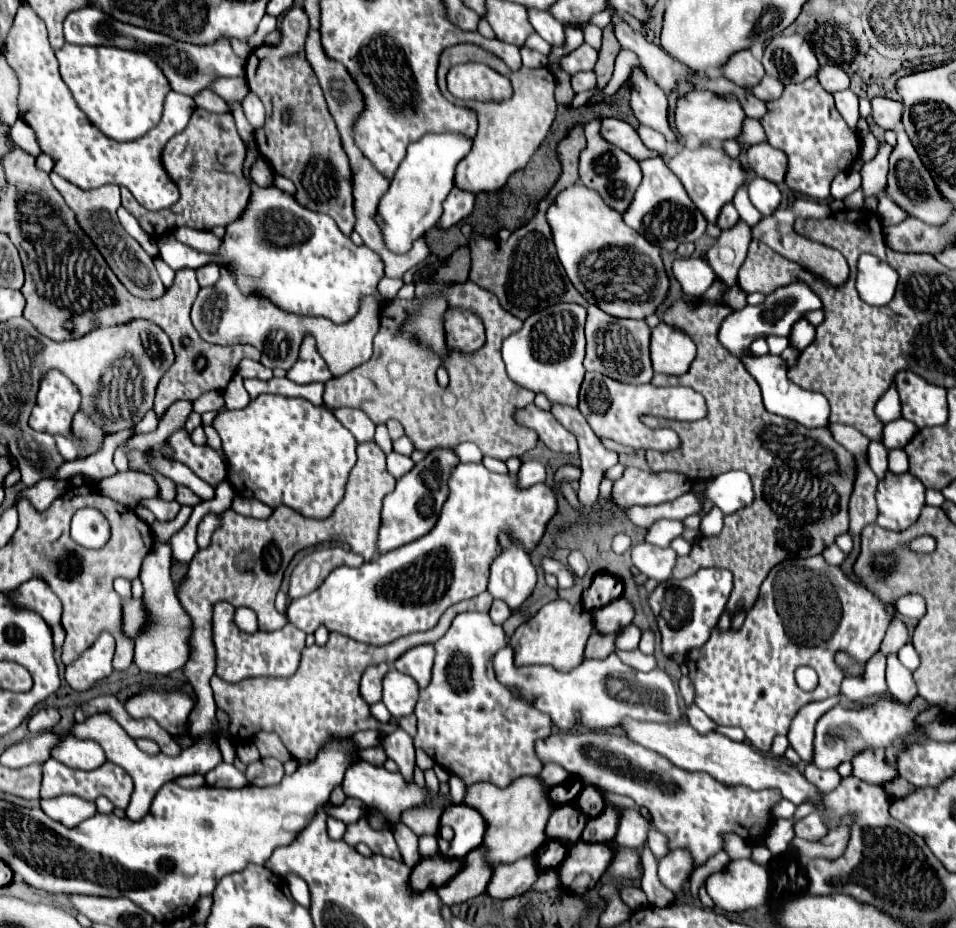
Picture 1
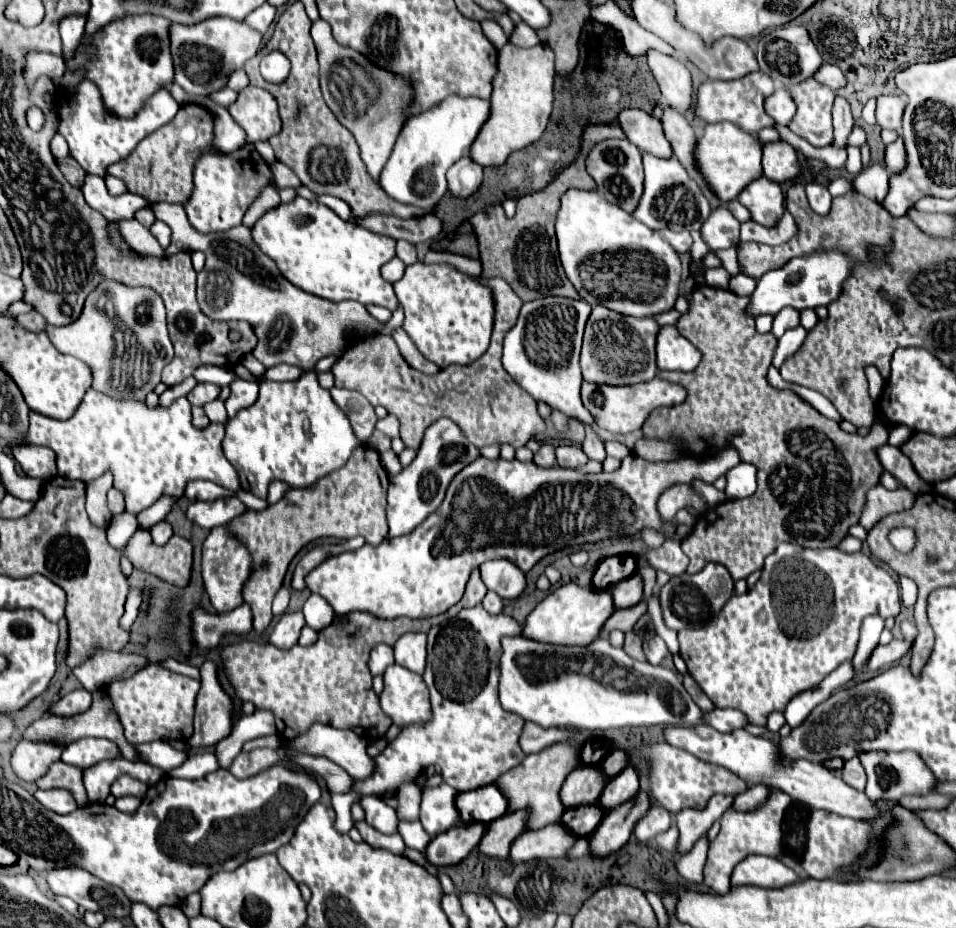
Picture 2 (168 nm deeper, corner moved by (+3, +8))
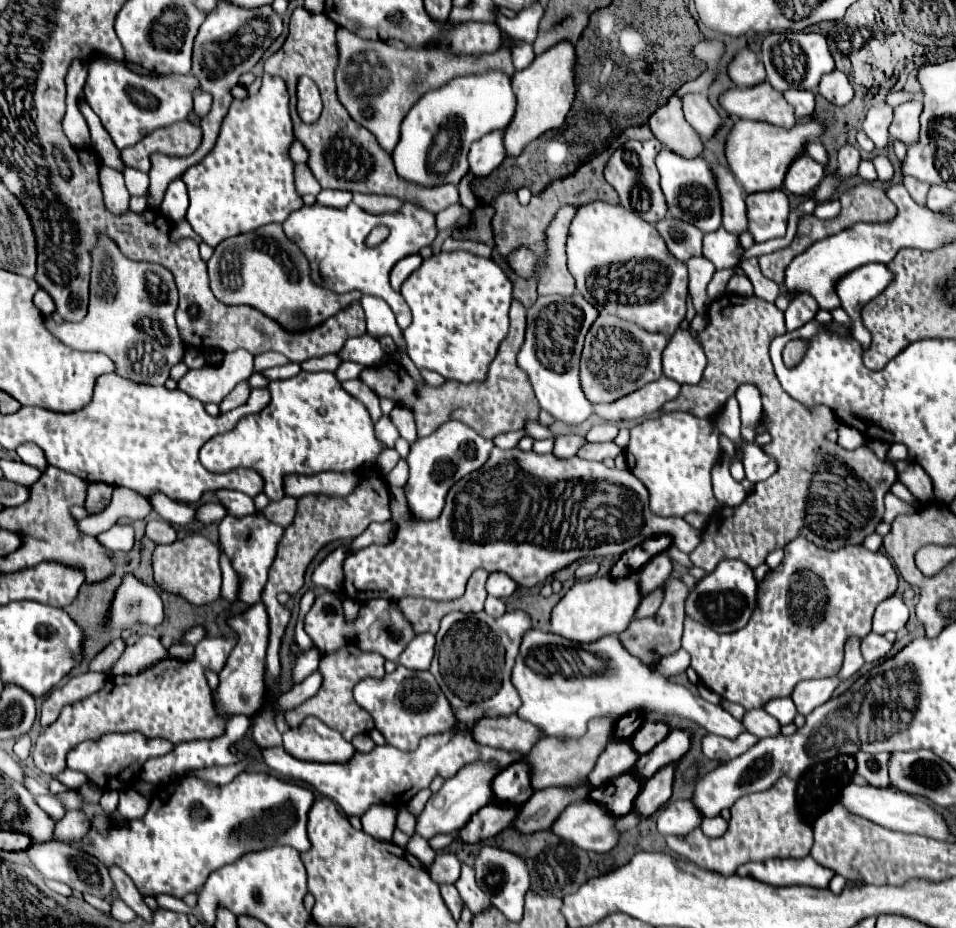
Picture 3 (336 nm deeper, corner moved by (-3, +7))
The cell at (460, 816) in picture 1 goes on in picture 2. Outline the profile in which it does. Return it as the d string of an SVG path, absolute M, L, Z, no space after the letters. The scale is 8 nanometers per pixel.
M494 784L470 792L460 792L454 804L462 824L472 824L472 822L490 824L492 820L504 816L508 806L504 796L500 796L500 790Z

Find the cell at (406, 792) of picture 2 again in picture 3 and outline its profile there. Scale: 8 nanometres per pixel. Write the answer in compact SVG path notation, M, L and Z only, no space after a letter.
M400 807L398 819L396 819L396 827L398 827L400 831L404 831L406 835L414 835L414 821L416 821L416 817L410 815L404 807Z

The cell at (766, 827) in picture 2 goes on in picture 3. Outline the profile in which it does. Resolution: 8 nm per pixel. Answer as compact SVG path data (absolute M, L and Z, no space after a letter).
M780 777L770 789L762 793L750 793L736 801L730 809L731 819L728 831L722 837L710 839L702 829L690 831L686 837L668 835L668 847L680 857L706 865L708 869L718 869L718 873L734 873L738 865L748 861L764 861L774 857L806 857L812 847L812 825L808 825L796 803L796 781Z

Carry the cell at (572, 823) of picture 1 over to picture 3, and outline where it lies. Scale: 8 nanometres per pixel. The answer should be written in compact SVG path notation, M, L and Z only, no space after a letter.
M614 739L612 743L608 743L606 751L598 757L594 771L588 775L590 785L600 787L608 779L614 779L622 773L632 771L638 757L640 755L634 751L630 739Z

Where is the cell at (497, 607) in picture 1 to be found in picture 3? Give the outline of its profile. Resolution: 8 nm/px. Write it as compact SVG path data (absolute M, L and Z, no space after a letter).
M488 597L486 599L486 609L484 609L488 615L492 615L492 617L502 617L504 615L504 611L506 611L506 607L504 607L504 603L500 601L500 599L496 599L496 597Z

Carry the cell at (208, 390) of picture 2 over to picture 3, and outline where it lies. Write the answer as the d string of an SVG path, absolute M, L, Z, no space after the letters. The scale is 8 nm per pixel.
M236 349L224 355L220 365L206 365L190 369L178 383L182 391L202 403L220 403L238 381L248 379L254 373L252 355L244 349Z

